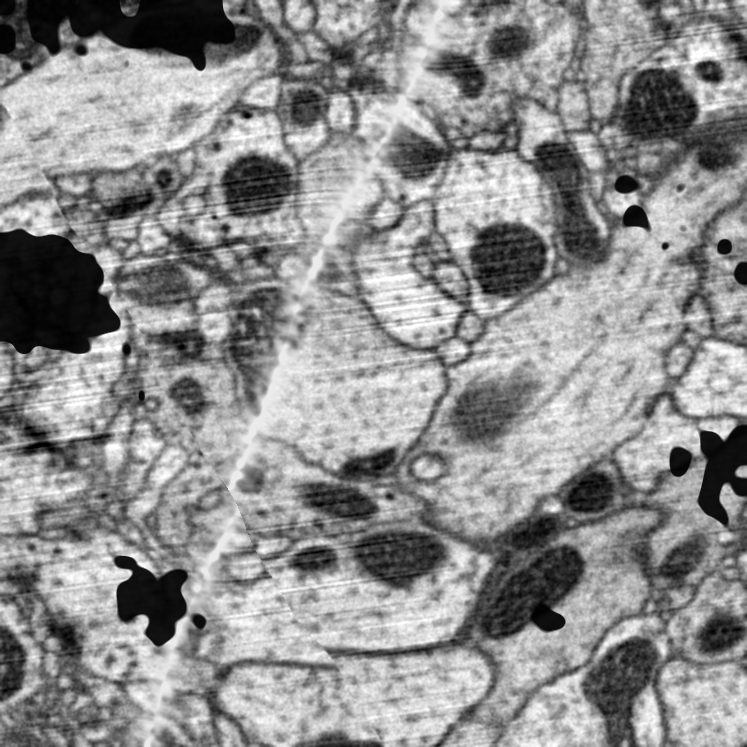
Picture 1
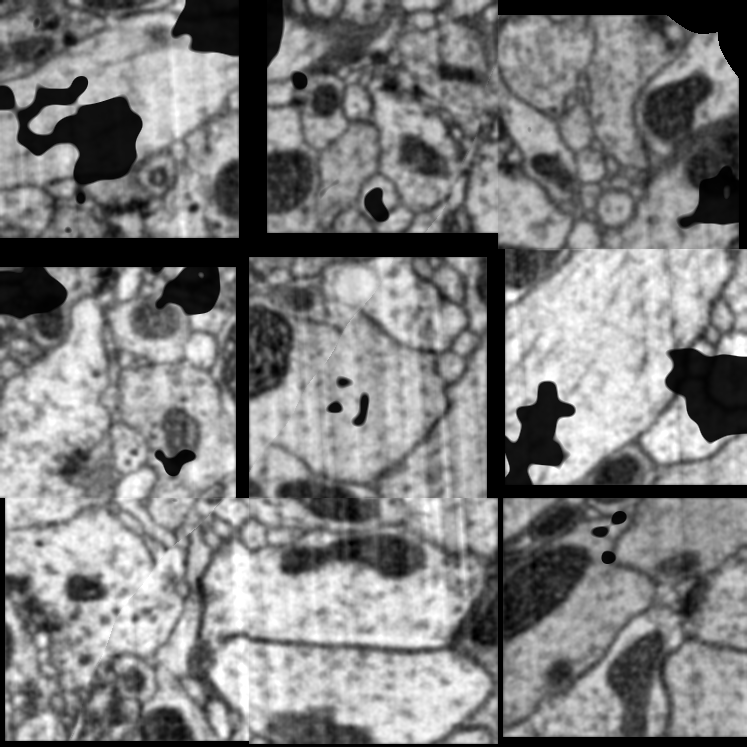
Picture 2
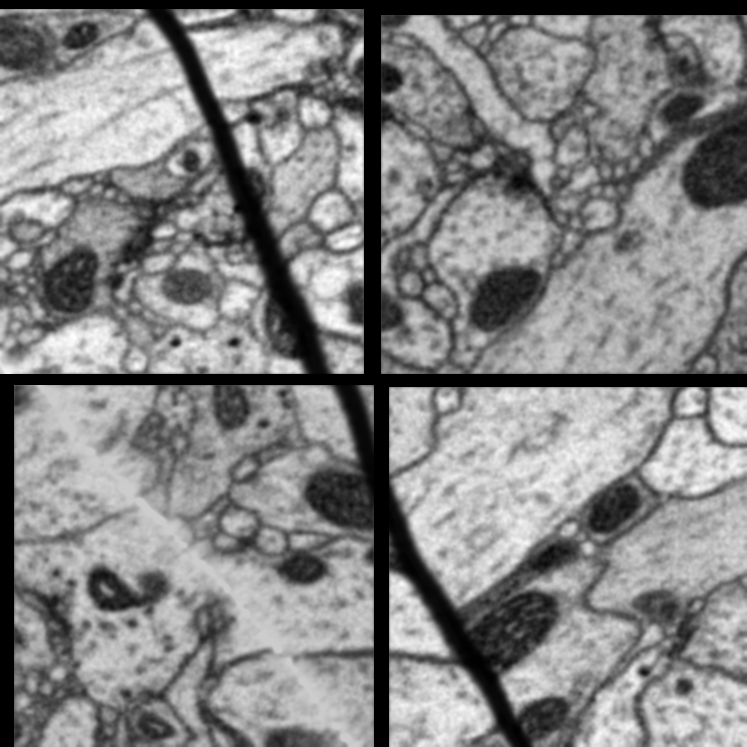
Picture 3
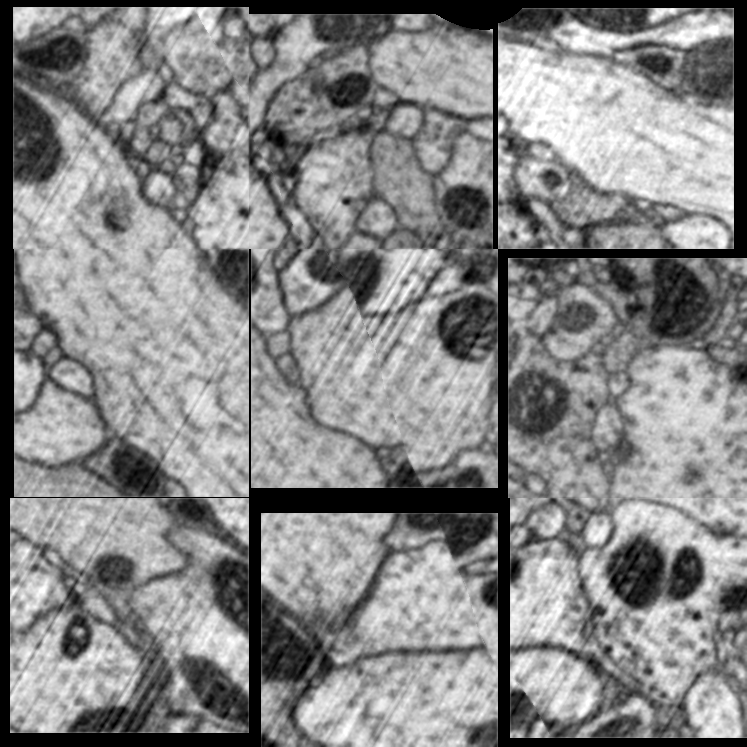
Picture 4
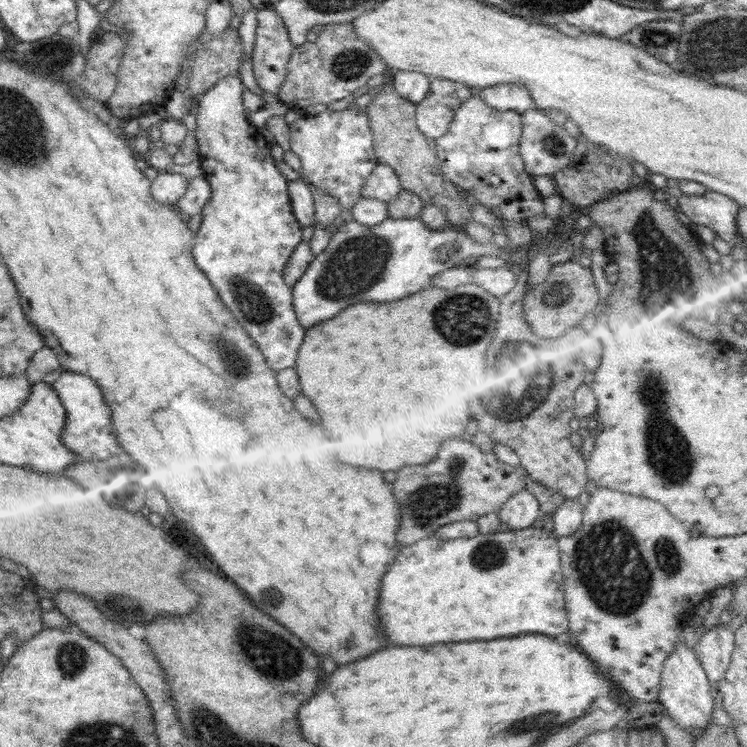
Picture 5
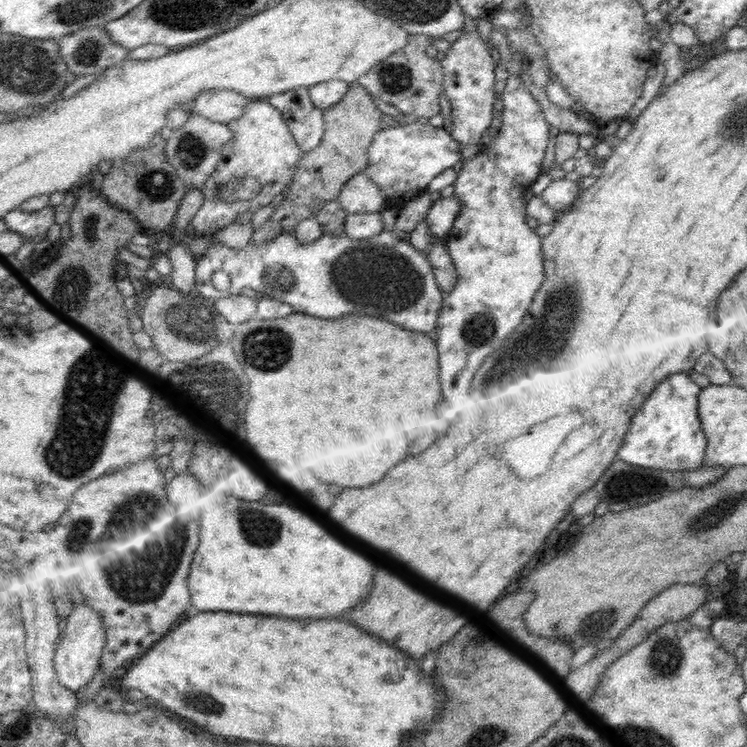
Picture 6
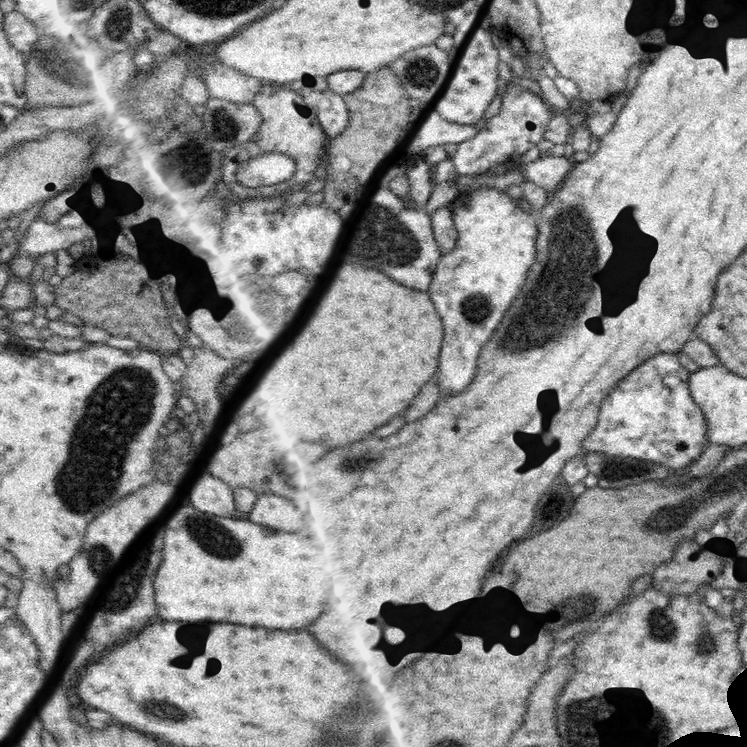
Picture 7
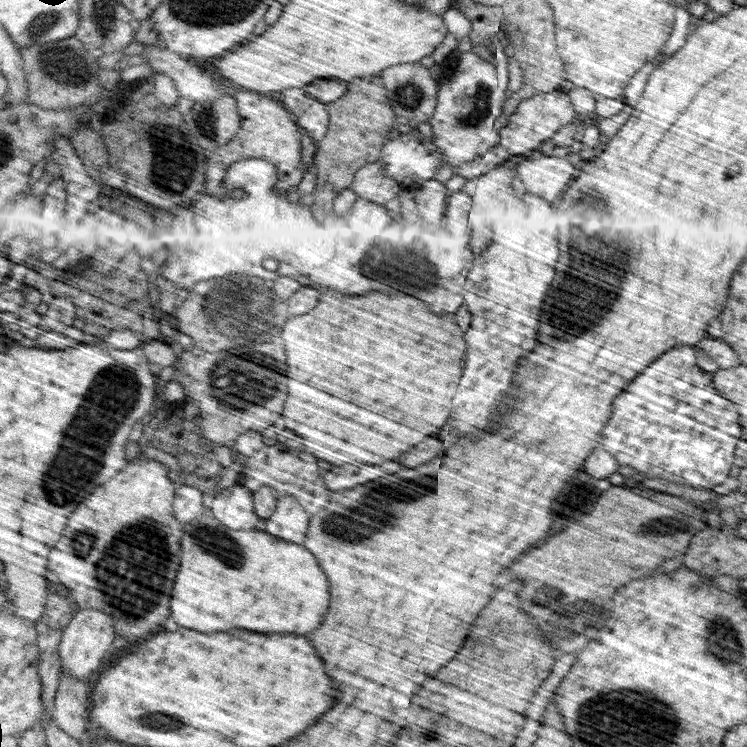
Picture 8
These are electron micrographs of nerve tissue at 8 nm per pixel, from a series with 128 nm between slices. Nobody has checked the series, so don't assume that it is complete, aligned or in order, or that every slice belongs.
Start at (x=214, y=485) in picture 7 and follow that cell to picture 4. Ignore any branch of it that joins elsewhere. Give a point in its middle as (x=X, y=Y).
(x=547, y=520)

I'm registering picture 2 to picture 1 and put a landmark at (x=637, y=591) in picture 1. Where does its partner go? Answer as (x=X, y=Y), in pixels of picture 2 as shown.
(x=653, y=583)

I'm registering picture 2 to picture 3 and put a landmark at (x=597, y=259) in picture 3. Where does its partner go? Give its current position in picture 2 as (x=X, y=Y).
(x=603, y=247)

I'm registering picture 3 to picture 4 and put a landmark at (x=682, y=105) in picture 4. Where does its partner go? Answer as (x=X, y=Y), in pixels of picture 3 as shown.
(x=64, y=77)

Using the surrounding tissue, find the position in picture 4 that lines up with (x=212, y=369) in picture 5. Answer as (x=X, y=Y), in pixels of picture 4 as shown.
(x=213, y=355)

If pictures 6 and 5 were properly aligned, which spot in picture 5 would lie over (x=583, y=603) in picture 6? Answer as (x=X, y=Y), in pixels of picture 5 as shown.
(x=152, y=593)

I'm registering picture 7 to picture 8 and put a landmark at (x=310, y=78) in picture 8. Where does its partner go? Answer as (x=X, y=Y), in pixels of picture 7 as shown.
(x=327, y=64)

